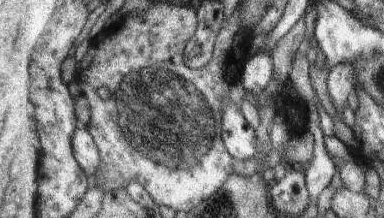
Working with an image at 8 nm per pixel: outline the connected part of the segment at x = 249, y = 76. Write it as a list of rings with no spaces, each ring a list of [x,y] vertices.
[[[263,48],[254,57],[250,58],[244,68],[241,77],[244,87],[248,91],[263,97],[264,90],[275,79],[274,70],[276,70],[276,66],[274,66],[272,50]]]

